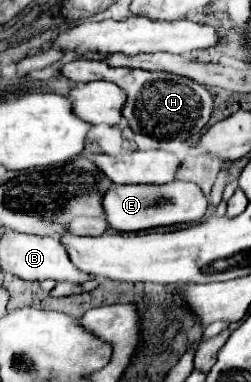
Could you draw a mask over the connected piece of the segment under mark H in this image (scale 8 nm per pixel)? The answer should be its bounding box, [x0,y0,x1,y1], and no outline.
[62,59,214,141]

